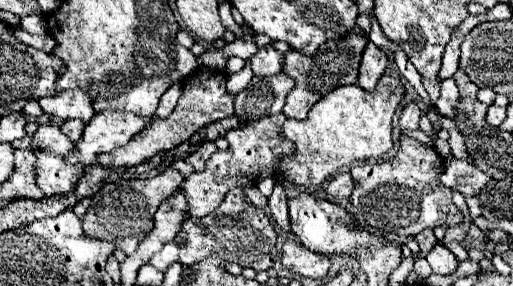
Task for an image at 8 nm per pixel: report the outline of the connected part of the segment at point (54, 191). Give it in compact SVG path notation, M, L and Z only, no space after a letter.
M42 124L34 138L32 150L38 158L36 184L46 196L66 196L76 190L76 182L84 174L84 164L68 164L66 156L74 144L54 124Z

